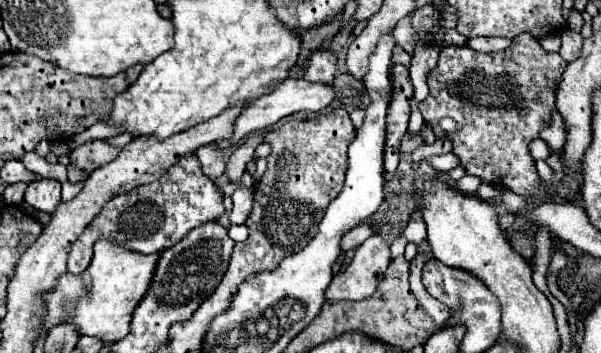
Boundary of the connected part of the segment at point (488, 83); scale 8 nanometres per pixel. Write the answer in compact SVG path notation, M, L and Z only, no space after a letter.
M530 33L518 35L506 51L490 55L478 53L470 47L442 47L438 67L428 73L430 95L418 105L418 109L424 121L432 125L436 137L446 137L446 133L438 125L442 117L452 117L456 121L458 131L452 133L452 153L460 157L462 167L466 167L470 175L480 177L484 183L506 187L518 195L530 197L536 193L540 177L528 151L528 143L536 139L540 129L546 127L550 121L550 115L556 107L556 83L560 81L566 65L568 63L558 53L544 51L540 47L540 41Z

